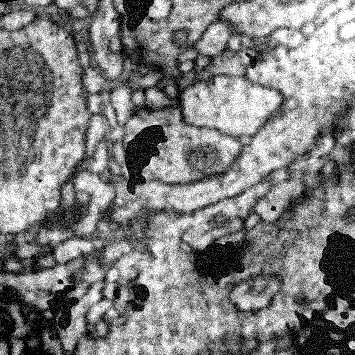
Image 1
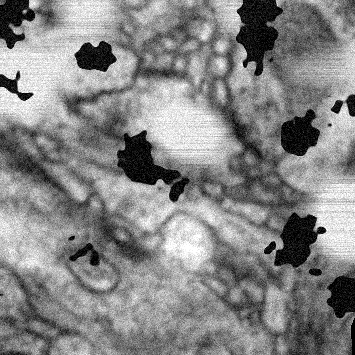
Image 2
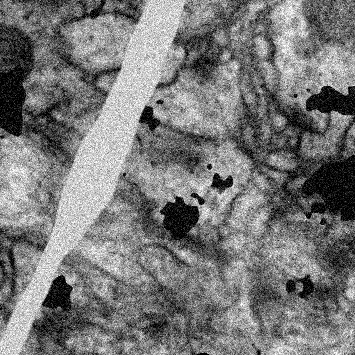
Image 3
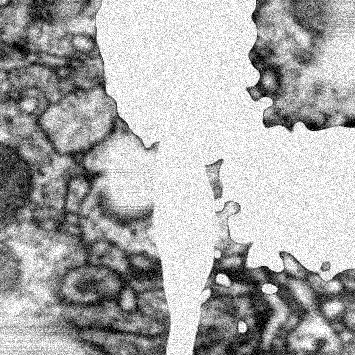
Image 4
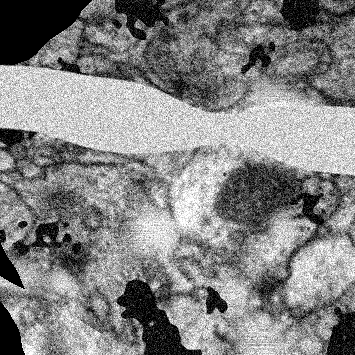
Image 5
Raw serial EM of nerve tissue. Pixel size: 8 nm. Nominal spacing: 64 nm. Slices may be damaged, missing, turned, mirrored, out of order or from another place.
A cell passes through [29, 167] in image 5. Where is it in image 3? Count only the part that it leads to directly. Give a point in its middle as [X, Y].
[354, 288]

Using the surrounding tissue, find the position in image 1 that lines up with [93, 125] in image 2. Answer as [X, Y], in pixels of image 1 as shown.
[225, 160]

